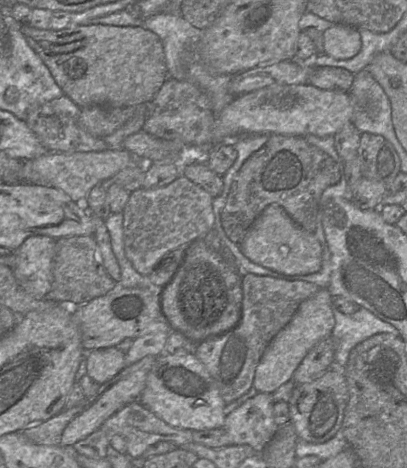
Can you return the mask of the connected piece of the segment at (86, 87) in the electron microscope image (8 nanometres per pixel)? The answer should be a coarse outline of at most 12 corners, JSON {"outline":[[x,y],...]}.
{"outline":[[21,26],[79,107],[150,102],[168,78],[140,26]]}

